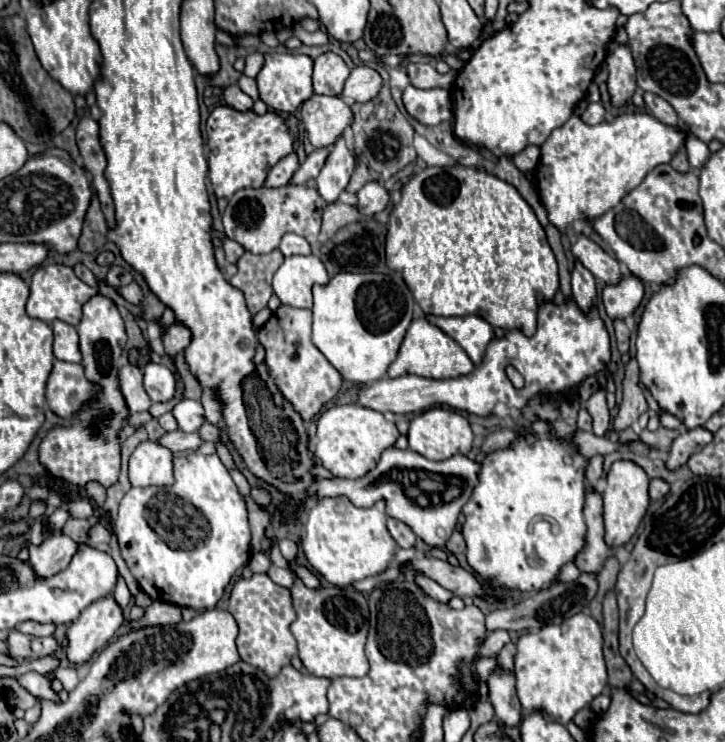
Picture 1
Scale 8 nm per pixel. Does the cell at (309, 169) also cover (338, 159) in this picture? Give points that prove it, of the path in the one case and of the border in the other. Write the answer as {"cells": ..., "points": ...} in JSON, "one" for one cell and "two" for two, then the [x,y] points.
{"cells":"two","points":[[314,181],[317,179],[317,176],[319,175],[321,168],[325,165],[325,162],[329,157],[330,147]]}

